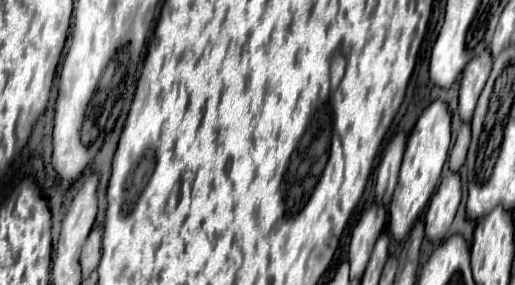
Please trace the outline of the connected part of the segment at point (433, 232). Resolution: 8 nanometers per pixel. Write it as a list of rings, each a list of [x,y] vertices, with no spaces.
[[[448,173],[436,193],[430,199],[430,205],[426,209],[426,219],[424,219],[424,231],[430,241],[438,241],[446,235],[450,229],[450,223],[456,215],[456,209],[462,199],[462,185],[460,185],[460,175],[458,173]]]

